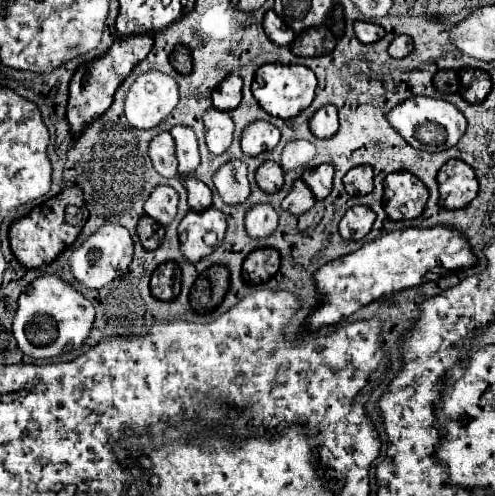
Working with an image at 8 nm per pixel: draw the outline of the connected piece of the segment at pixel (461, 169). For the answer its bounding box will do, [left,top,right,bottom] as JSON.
[439,159,479,209]

